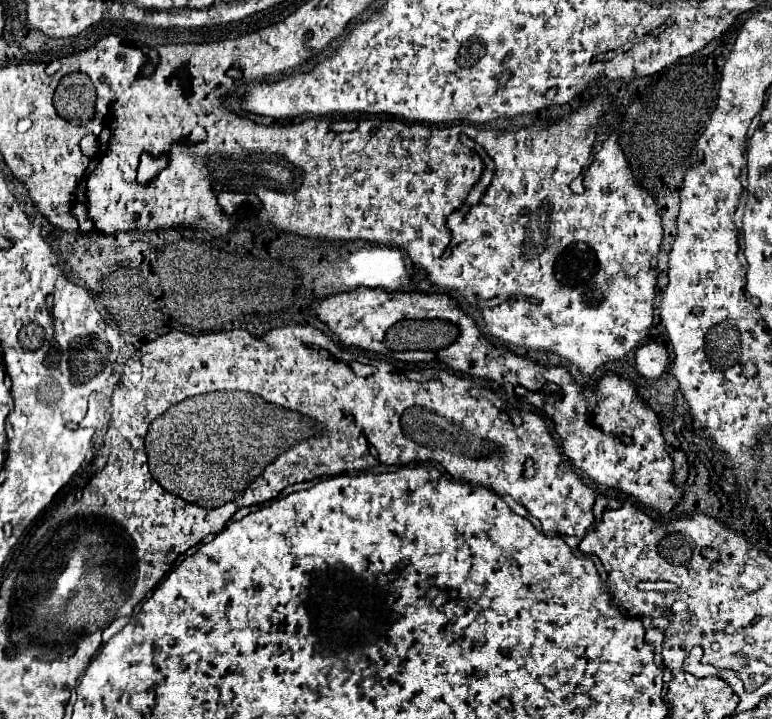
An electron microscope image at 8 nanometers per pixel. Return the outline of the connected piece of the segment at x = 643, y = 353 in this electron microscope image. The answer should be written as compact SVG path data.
M648 342L636 350L636 368L646 378L660 378L668 364L668 354L664 344Z

